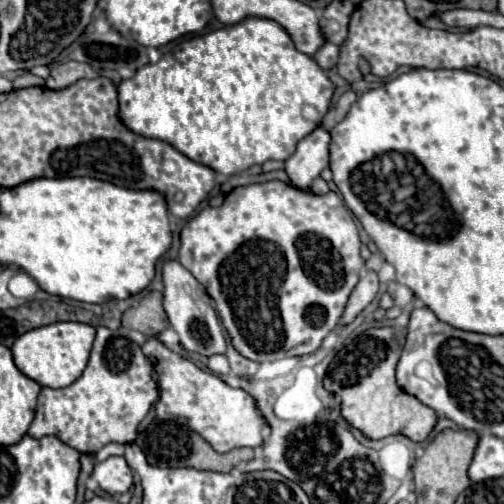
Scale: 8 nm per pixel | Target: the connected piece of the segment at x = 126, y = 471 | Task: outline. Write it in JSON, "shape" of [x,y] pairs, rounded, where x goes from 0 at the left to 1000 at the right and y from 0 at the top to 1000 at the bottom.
{"shape":[[[218,905],[206,917],[194,917],[187,925],[183,948],[198,960],[202,972],[210,972],[214,980],[246,980],[262,968],[262,948],[266,948],[266,933],[254,925],[246,905]]]}

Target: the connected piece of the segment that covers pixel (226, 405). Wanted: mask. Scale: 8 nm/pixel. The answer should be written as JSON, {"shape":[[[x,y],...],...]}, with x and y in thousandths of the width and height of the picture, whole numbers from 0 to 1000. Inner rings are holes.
{"shape":[[[298,667],[282,683],[282,698],[298,706],[306,734],[313,738],[317,794],[310,798],[310,825],[317,833],[353,835],[367,829],[377,849],[413,873],[429,897],[452,897],[476,885],[508,889],[520,881],[524,869],[516,853],[528,833],[484,774],[468,774],[429,742],[405,738],[385,718],[329,690],[310,667]]]}

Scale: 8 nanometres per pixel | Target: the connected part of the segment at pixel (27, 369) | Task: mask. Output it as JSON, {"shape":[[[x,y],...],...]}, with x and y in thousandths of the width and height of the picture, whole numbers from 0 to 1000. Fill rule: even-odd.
{"shape":[[[111,639],[111,643],[67,651],[67,655],[44,663],[24,683],[28,722],[36,726],[36,734],[44,742],[71,754],[79,766],[131,770],[147,754],[155,754],[159,742],[167,738],[175,710],[179,710],[187,663],[190,663],[190,655],[163,639]]]}

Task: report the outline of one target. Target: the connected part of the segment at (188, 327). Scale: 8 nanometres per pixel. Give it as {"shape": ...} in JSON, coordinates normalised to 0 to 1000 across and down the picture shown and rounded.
{"shape":[[[329,516],[321,524],[321,560],[325,560],[325,615],[333,623],[337,647],[357,663],[357,679],[373,698],[393,698],[401,706],[444,702],[448,671],[437,655],[437,639],[429,615],[421,611],[421,595],[401,571],[401,563],[349,516]]]}

